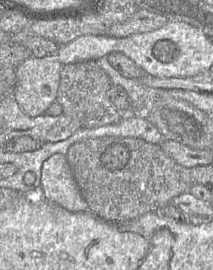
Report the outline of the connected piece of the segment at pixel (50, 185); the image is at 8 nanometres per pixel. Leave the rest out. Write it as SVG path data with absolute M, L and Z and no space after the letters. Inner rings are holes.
M55 153L43 162L41 189L44 199L57 203L70 212L89 210L63 154Z

